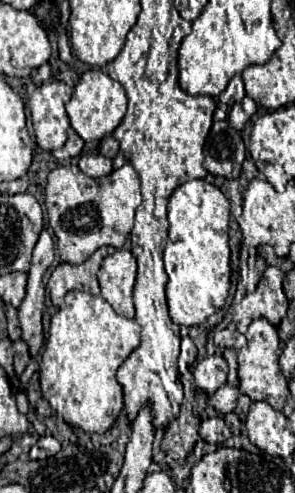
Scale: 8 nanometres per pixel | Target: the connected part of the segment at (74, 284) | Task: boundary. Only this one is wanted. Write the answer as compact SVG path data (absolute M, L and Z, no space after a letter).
M101 247L94 252L84 264L58 264L48 280L48 290L54 306L64 304L64 296L70 290L84 290L92 296L100 294L100 286L96 280L96 272L100 268L102 258L107 256L107 247Z

